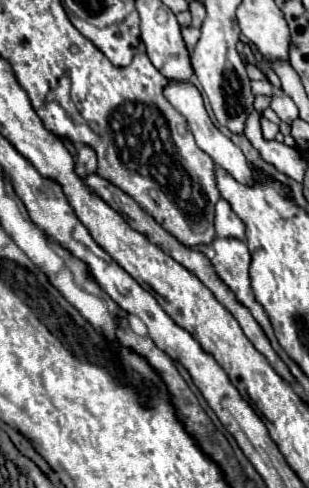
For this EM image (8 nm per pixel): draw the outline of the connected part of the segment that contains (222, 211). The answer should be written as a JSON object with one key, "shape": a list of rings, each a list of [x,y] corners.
{"shape":[[[220,199],[216,205],[216,237],[244,239],[244,223],[238,219],[238,215],[230,209],[230,205],[224,199]]]}

